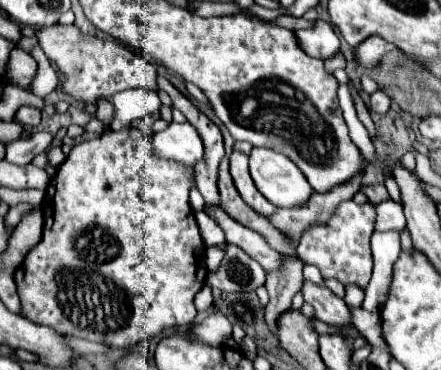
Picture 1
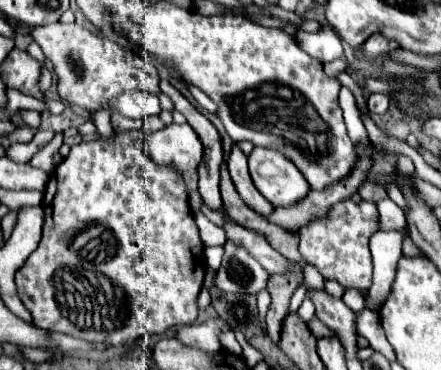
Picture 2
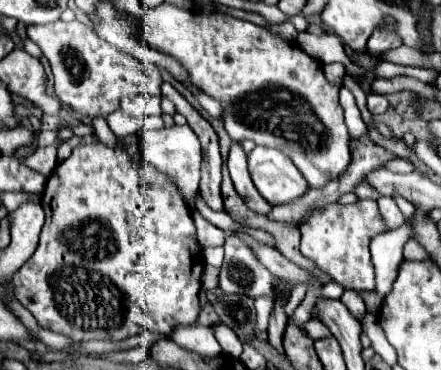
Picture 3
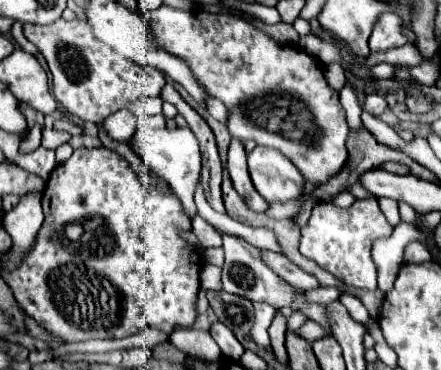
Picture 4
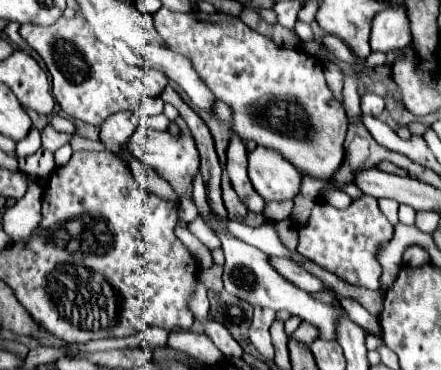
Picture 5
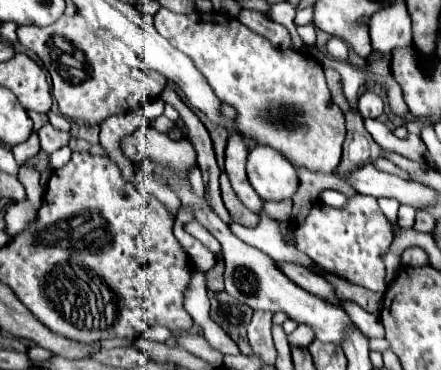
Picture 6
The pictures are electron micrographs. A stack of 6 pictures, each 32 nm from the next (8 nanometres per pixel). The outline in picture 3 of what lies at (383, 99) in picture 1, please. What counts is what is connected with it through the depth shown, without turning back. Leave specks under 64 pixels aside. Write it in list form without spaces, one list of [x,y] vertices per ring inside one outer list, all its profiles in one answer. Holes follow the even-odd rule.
[[[370,92],[370,94],[368,94],[368,104],[366,104],[366,108],[368,108],[372,114],[384,114],[386,108],[388,108],[388,100],[386,100],[386,96],[382,96],[382,94]]]

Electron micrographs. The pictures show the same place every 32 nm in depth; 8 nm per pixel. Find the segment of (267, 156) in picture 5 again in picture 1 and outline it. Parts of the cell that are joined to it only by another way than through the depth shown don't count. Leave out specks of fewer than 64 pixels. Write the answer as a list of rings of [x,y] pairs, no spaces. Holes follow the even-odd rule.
[[[252,148],[250,176],[262,196],[278,208],[300,206],[314,192],[298,166],[270,148]]]

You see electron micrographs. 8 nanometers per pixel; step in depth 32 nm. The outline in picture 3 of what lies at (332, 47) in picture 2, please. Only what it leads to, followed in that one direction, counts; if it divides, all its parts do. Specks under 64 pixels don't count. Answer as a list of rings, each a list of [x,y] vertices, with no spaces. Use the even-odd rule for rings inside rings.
[[[302,32],[298,34],[296,44],[312,58],[328,64],[328,62],[341,62],[346,68],[346,72],[351,76],[361,76],[365,74],[365,70],[346,58],[344,46],[340,42],[338,36],[334,34],[310,34],[310,32]]]

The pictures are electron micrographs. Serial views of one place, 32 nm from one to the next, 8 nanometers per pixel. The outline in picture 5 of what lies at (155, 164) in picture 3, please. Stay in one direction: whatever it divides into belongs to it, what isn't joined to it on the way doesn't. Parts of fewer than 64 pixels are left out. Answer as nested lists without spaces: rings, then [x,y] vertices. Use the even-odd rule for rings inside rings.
[[[138,128],[128,138],[126,148],[134,158],[138,158],[146,164],[152,164],[156,168],[156,172],[162,174],[162,178],[166,178],[172,184],[172,188],[180,196],[180,220],[182,222],[192,222],[198,216],[198,210],[192,204],[192,200],[184,200],[184,192],[180,192],[180,180],[184,180],[184,184],[188,184],[188,190],[192,190],[192,176],[200,168],[198,150],[196,150],[196,144],[194,144],[190,132],[184,130],[184,132],[180,132],[180,136],[172,136],[170,132],[158,132],[154,128]]]

